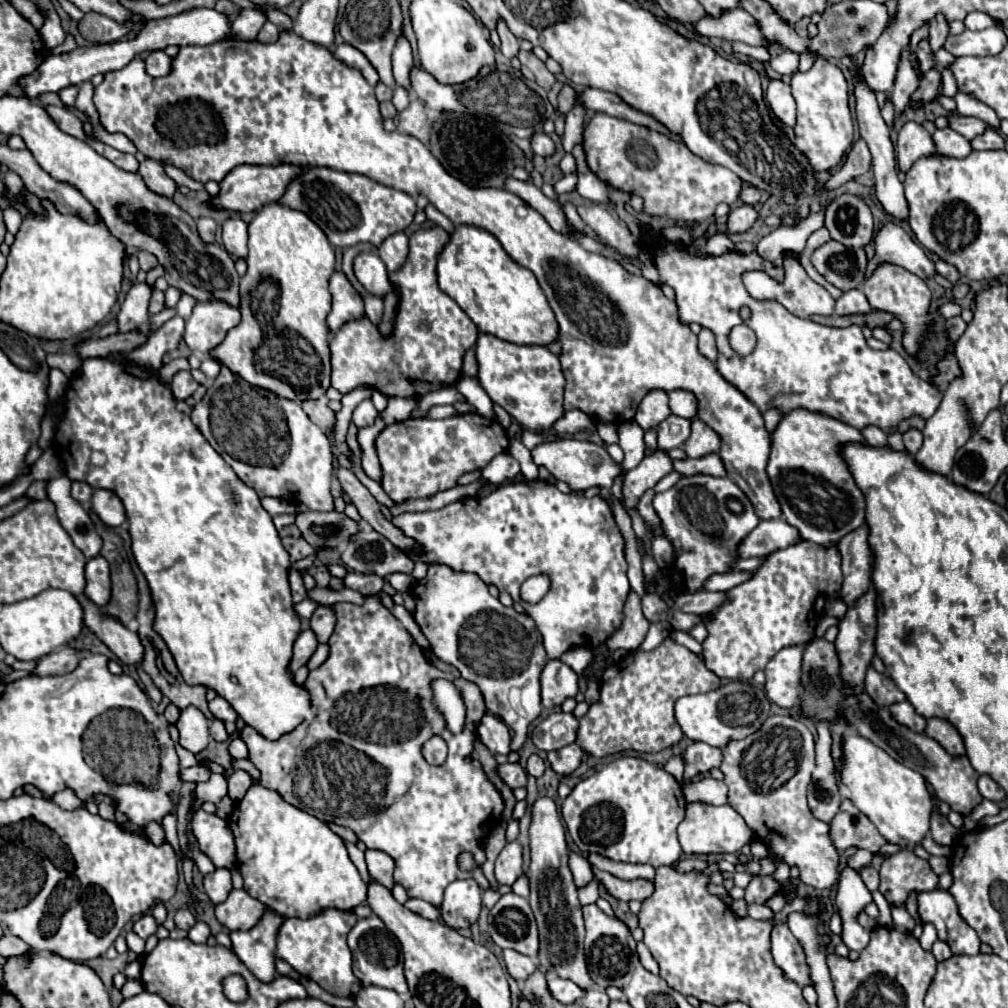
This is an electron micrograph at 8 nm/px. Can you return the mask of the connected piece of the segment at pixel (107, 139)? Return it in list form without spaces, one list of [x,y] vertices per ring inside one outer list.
[[[97,130],[97,136],[99,136],[101,142],[105,142],[105,144],[109,144],[109,146],[121,150],[121,152],[129,152],[129,154],[137,152],[135,144],[125,134],[109,134],[105,130]]]

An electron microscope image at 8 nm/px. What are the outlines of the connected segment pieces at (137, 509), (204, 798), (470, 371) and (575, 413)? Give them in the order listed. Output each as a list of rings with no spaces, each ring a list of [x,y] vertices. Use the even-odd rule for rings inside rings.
[[[107,358],[101,360],[85,360],[81,366],[79,380],[71,380],[67,400],[65,400],[65,412],[59,418],[59,428],[55,432],[55,444],[61,450],[61,462],[65,466],[65,476],[71,482],[87,482],[91,488],[103,488],[113,494],[117,494],[125,506],[127,520],[129,520],[129,534],[131,534],[131,552],[135,556],[135,562],[139,570],[145,574],[147,584],[151,588],[151,598],[155,604],[155,632],[165,640],[169,646],[177,668],[187,684],[203,684],[207,688],[217,690],[219,696],[229,700],[229,704],[235,708],[235,712],[243,718],[245,724],[253,726],[259,734],[265,734],[269,740],[277,740],[279,736],[291,732],[297,724],[303,720],[313,718],[313,710],[309,704],[309,694],[305,694],[305,688],[291,684],[291,674],[287,670],[293,642],[299,634],[299,618],[293,610],[293,600],[289,594],[289,554],[285,552],[281,538],[273,526],[273,520],[269,512],[261,506],[259,496],[253,488],[249,488],[235,472],[233,468],[221,458],[221,454],[205,440],[205,436],[193,426],[191,418],[177,410],[177,400],[171,394],[171,388],[157,376],[155,370],[143,370],[143,368],[131,368],[123,366],[119,362],[111,362]],[[93,452],[101,452],[105,458],[93,458]]]
[[[211,774],[209,782],[196,784],[197,798],[193,805],[193,811],[198,810],[205,802],[217,803],[227,794],[227,776],[225,774]]]
[[[473,348],[465,352],[462,374],[463,376],[469,376],[469,378],[475,378],[477,376],[477,360],[473,358]]]
[[[569,410],[563,414],[563,418],[559,418],[555,424],[553,424],[553,430],[559,434],[559,436],[565,436],[565,434],[577,434],[577,432],[583,432],[583,430],[591,430],[595,432],[597,430],[597,422],[587,416],[585,412],[581,410]]]

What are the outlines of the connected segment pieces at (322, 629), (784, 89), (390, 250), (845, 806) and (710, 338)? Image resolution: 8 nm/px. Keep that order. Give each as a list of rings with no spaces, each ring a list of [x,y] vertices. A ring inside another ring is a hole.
[[[319,606],[311,616],[311,630],[315,632],[317,640],[325,644],[335,628],[335,614],[331,606]]]
[[[771,80],[765,100],[769,102],[771,110],[775,116],[785,124],[785,126],[795,126],[795,102],[791,96],[791,86],[781,82],[781,80]]]
[[[403,232],[389,236],[379,246],[379,256],[389,266],[391,272],[395,272],[403,266],[403,262],[407,260],[407,254],[409,254],[409,246],[407,246],[407,236]]]
[[[849,800],[841,802],[839,812],[831,820],[829,836],[839,854],[843,854],[851,846],[865,848],[871,854],[879,854],[879,850],[887,844],[887,840],[877,832],[873,822]]]
[[[703,328],[703,330],[699,332],[699,352],[701,352],[705,358],[709,358],[711,362],[715,362],[715,358],[717,358],[715,336],[713,336],[713,332],[707,330],[707,328]]]

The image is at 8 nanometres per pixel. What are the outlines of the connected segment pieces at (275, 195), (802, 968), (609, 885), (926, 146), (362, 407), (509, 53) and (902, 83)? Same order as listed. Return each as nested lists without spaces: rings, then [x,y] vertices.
[[[295,164],[237,166],[221,182],[221,194],[217,198],[213,198],[213,204],[217,208],[227,208],[227,210],[235,210],[235,212],[253,212],[253,210],[259,210],[261,206],[265,206],[269,202],[277,202],[285,194],[289,182],[293,178],[297,178],[299,174],[303,174],[303,172],[305,172],[305,168],[295,166]]]
[[[775,924],[771,930],[771,956],[775,966],[783,970],[785,978],[799,984],[801,988],[813,986],[811,970],[805,960],[805,950],[801,942],[791,934],[787,924]]]
[[[593,870],[595,878],[605,886],[605,890],[617,898],[617,900],[623,900],[623,902],[629,902],[629,900],[645,900],[647,896],[653,894],[653,882],[645,882],[645,880],[631,880],[631,882],[625,882],[625,880],[619,880],[617,876],[609,874],[609,872],[601,872],[601,870]]]
[[[905,122],[897,136],[897,164],[903,172],[907,172],[915,160],[923,156],[935,154],[935,144],[931,134],[917,122]]]
[[[363,400],[363,402],[353,410],[353,424],[355,424],[357,428],[373,426],[377,418],[379,418],[379,412],[375,410],[375,406],[373,406],[371,400]]]
[[[497,20],[497,32],[501,36],[501,50],[507,58],[513,58],[519,52],[519,40],[511,34],[507,24],[503,20]]]
[[[907,48],[901,54],[901,62],[899,62],[899,70],[897,70],[895,86],[893,86],[895,114],[903,112],[903,108],[909,104],[911,94],[917,90],[917,86],[919,86],[919,78],[917,78],[917,74],[909,62],[909,48]]]

